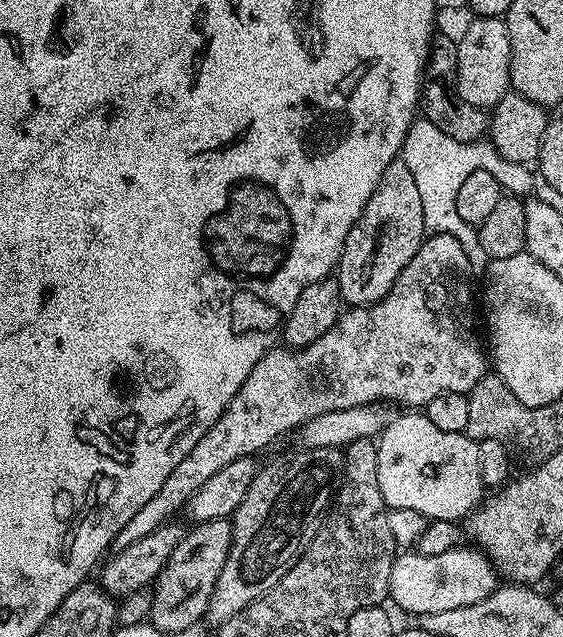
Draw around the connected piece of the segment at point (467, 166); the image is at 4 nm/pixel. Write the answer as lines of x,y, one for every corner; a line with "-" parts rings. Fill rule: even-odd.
424,117
414,118
413,125
405,138
403,158
415,177
419,197
423,200
423,221
426,232
455,237
463,245
463,249
470,253
480,252
481,242
477,236
477,227
463,221
463,217
459,217
455,209
455,197
459,193
459,185
463,185
463,180
471,177
471,173
476,171
486,171
491,173
491,177
495,177
495,181
499,181
501,188
508,194
518,197
528,196
530,194
528,191
533,187
534,172
526,164
507,161
488,141
475,143
457,141
455,137
443,133
439,125

